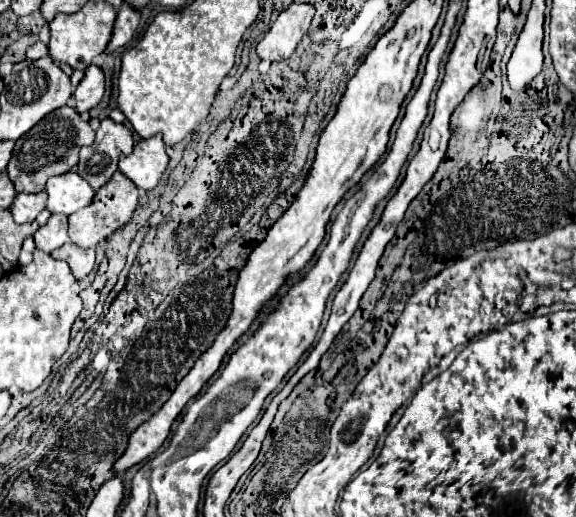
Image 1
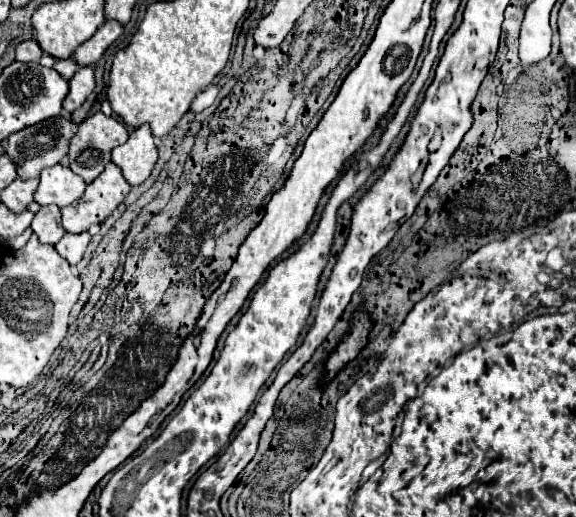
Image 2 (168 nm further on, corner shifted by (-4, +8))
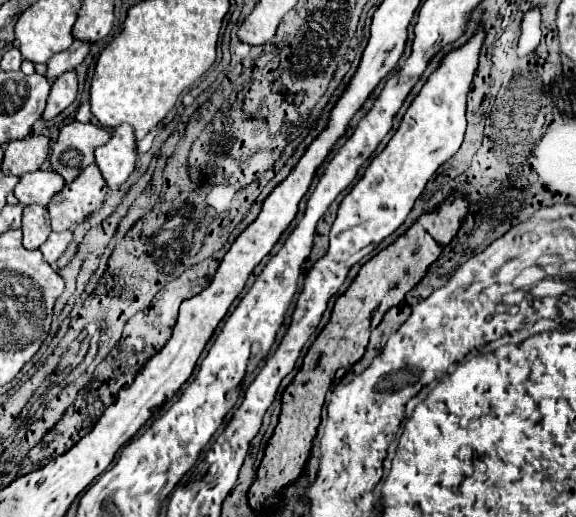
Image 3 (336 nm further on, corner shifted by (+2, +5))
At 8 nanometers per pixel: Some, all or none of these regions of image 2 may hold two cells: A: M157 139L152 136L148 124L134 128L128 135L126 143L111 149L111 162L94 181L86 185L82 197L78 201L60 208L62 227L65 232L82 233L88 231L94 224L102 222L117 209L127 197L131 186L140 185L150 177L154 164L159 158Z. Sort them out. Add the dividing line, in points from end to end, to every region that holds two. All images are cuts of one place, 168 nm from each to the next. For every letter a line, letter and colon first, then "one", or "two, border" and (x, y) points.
A: two, border (111, 162), (119, 168), (123, 179), (130, 186)

